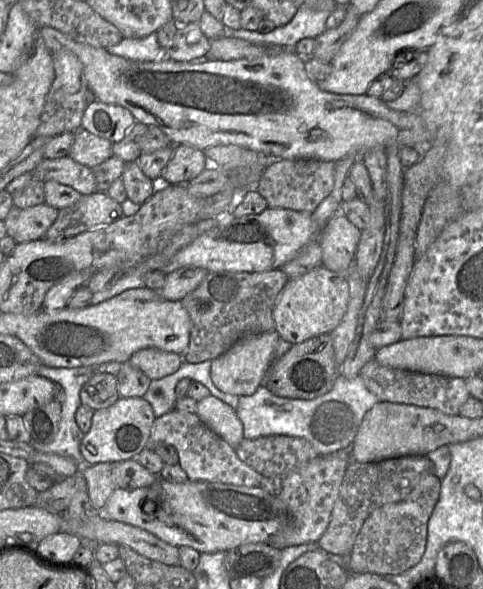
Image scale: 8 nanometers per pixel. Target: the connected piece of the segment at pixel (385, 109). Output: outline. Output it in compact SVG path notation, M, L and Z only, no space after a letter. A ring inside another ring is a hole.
M49 26L38 27L38 35L42 38L45 46L51 52L69 50L79 58L84 66L84 74L89 89L92 91L96 100L127 108L133 114L137 122L146 124L148 126L153 125L159 127L174 145L187 144L203 151L214 146L236 145L242 148L253 150L260 154L264 154L266 156L277 157L280 159L315 159L329 162L336 162L350 155L355 155L358 157L358 159L362 159L363 154L371 148L376 146L386 147L388 144L394 142L397 142L399 147L413 147L419 153L420 158L422 157L421 154L431 147L430 132L428 131L422 117L418 112L394 111L390 109L380 98L370 97L366 94L334 94L321 90L317 83L308 78L304 66L305 58L300 56L293 48L285 48L284 50L272 55L263 55L261 57L251 59L243 58L229 61L206 59L203 61L181 62L171 60L167 57L162 57L156 61L142 62L129 60L121 56L110 54L105 48L93 47L85 43L77 42L66 34Z

